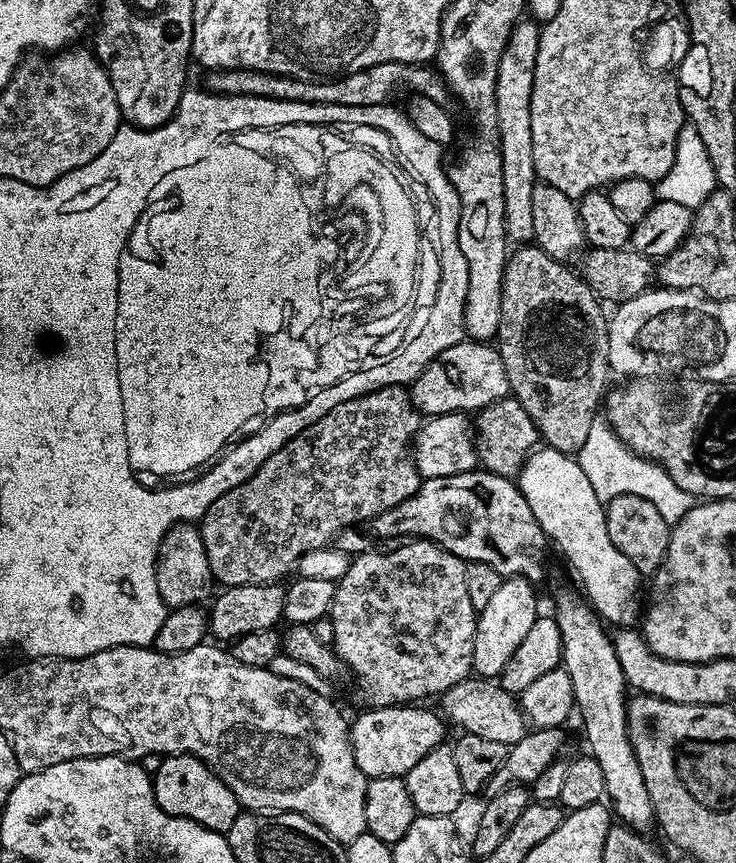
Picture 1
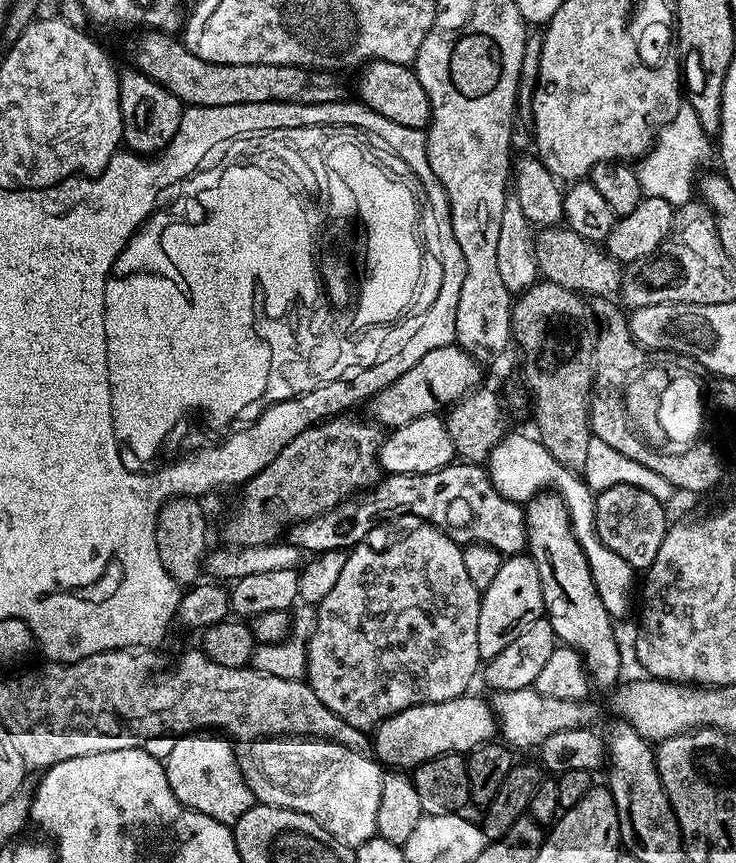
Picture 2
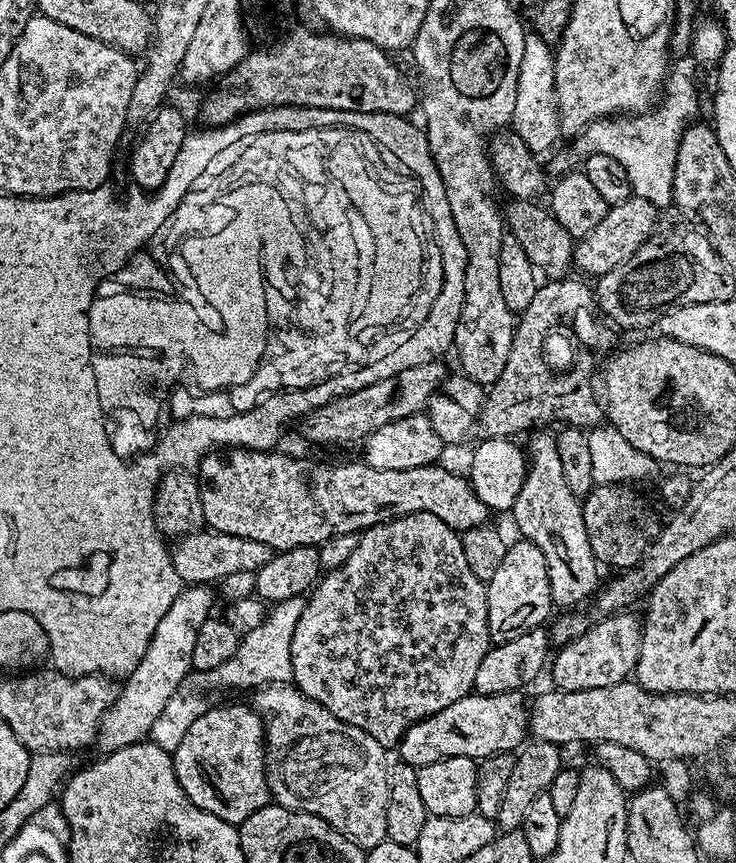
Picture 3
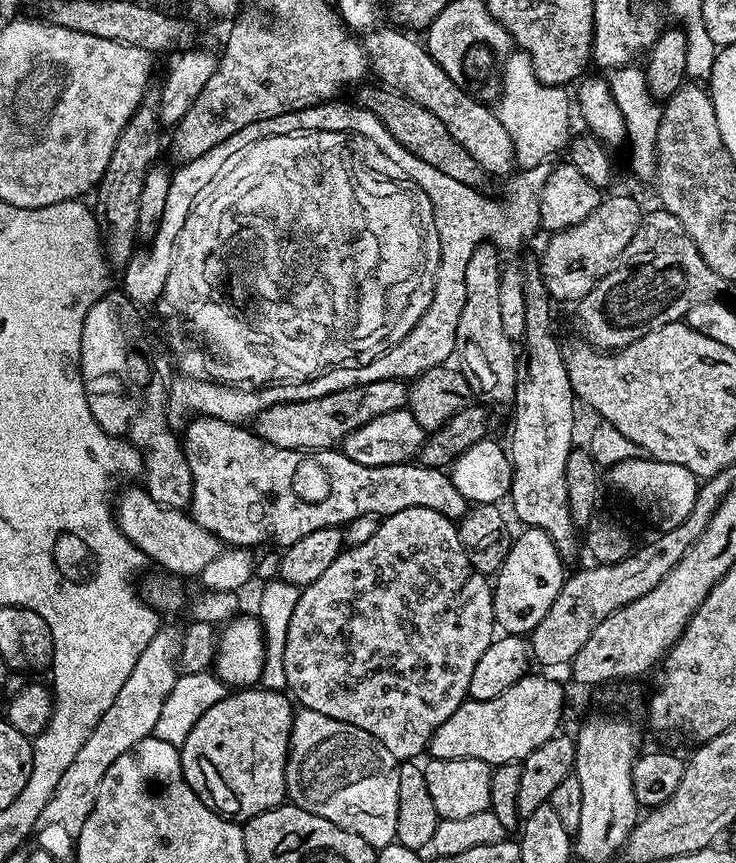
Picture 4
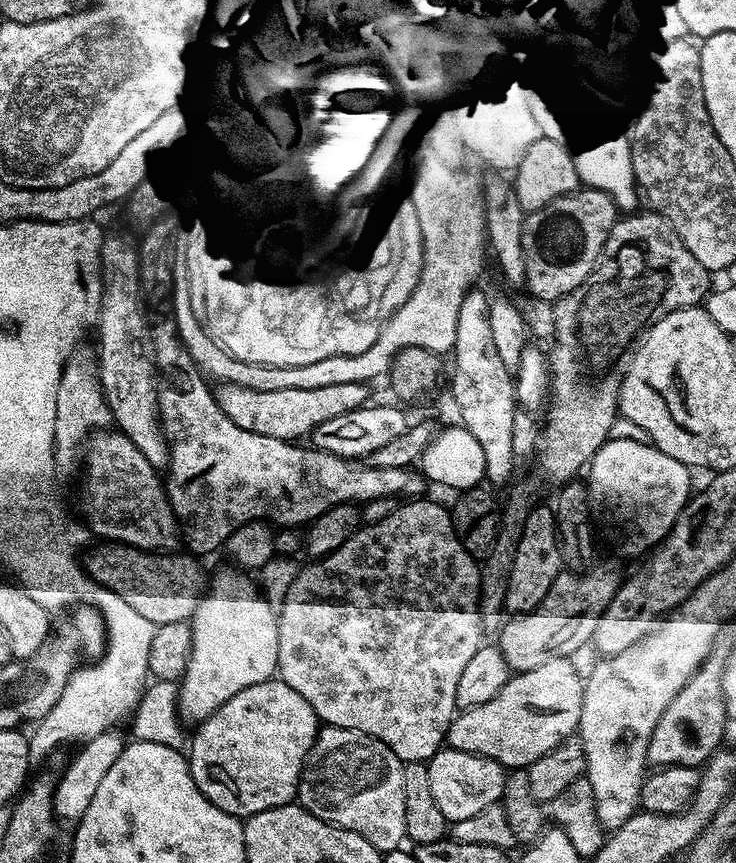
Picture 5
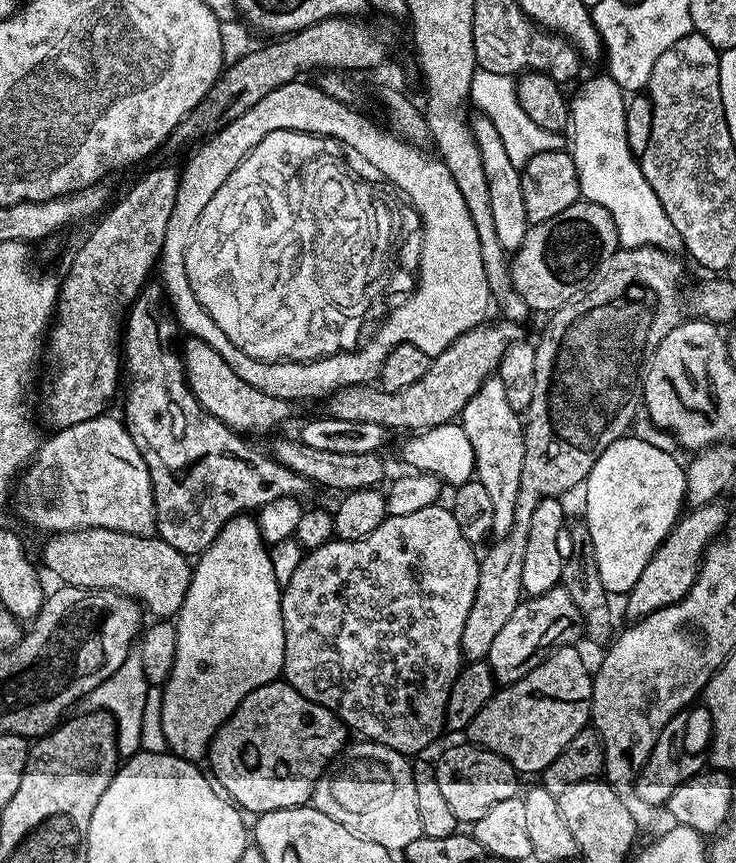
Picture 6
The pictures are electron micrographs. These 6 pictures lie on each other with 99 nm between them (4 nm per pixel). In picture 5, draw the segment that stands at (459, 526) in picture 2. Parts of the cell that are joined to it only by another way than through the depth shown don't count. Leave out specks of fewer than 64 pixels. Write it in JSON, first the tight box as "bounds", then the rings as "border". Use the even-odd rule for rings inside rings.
{"bounds":[150,319,425,554],"border":[[[171,319],[160,320],[153,328],[151,325],[150,355],[157,373],[162,377],[156,389],[156,408],[160,412],[160,431],[168,444],[166,495],[176,515],[179,535],[183,543],[184,540],[188,543],[189,553],[200,554],[196,552],[219,549],[230,538],[230,534],[234,534],[234,530],[244,524],[269,520],[276,526],[307,526],[326,514],[326,510],[335,504],[398,498],[400,495],[404,495],[404,498],[420,498],[425,495],[425,477],[411,467],[359,468],[359,463],[349,462],[340,456],[331,456],[328,452],[317,452],[307,447],[300,448],[304,446],[296,442],[250,434],[250,430],[234,426],[234,422],[230,422],[230,418],[226,418],[226,414],[222,414],[217,406],[213,391],[204,385],[205,377],[187,349],[181,345],[180,336]]]}

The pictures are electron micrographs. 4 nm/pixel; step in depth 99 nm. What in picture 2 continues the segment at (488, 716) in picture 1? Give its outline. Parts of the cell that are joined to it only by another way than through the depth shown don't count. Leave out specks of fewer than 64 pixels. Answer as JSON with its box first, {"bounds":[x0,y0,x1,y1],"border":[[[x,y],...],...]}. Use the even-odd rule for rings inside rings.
{"bounds":[490,687,592,750],"border":[[[535,687],[492,692],[490,698],[492,698],[490,707],[492,715],[496,718],[499,735],[503,743],[516,750],[519,748],[539,749],[540,744],[546,742],[546,738],[550,738],[552,734],[558,734],[558,730],[585,727],[592,716],[591,710],[586,706],[587,703],[578,700],[562,702],[560,698],[546,698],[538,694]]]}

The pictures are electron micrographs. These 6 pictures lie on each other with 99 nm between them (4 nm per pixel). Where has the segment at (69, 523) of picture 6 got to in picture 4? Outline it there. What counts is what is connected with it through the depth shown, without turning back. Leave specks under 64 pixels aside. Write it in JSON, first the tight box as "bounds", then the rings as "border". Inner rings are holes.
{"bounds":[114,486,222,578],"border":[[[128,486],[124,493],[121,491],[114,500],[114,515],[116,524],[144,556],[157,564],[157,569],[177,578],[184,576],[199,577],[202,570],[206,570],[209,562],[214,562],[222,551],[222,542],[210,530],[202,530],[198,522],[191,515],[185,514],[179,508],[167,508],[154,498],[143,486]]]}

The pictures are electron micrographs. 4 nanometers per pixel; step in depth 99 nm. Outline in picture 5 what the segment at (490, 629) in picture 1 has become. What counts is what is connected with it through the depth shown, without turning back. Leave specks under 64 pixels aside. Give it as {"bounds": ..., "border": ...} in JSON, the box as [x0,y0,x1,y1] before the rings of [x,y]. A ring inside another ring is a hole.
{"bounds":[505,507,562,614],"border":[[[533,507],[528,513],[518,550],[514,554],[514,566],[510,570],[506,590],[505,609],[512,614],[533,612],[548,597],[554,578],[562,571],[560,541],[556,535],[556,514],[551,507]]]}

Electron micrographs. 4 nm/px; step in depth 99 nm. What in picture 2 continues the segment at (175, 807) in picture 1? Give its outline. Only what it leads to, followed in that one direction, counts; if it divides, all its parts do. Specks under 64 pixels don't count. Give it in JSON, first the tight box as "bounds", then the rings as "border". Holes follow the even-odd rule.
{"bounds":[163,730,254,826],"border":[[[201,730],[191,734],[180,734],[175,737],[172,749],[168,752],[168,760],[163,761],[166,770],[166,778],[170,782],[170,790],[174,790],[174,798],[178,798],[180,804],[184,804],[190,810],[206,814],[218,822],[232,826],[246,810],[250,810],[254,803],[254,797],[246,778],[240,769],[240,763],[236,760],[236,749],[223,735],[209,734]]]}

